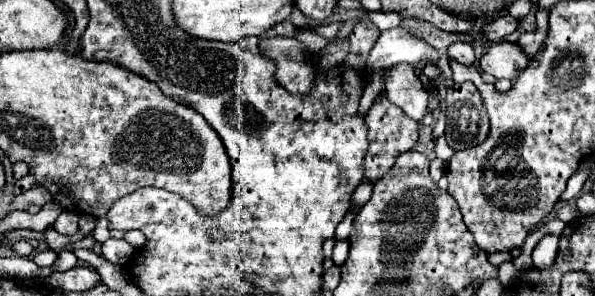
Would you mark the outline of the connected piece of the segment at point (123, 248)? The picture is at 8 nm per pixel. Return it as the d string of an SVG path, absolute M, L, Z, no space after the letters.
M107 239L105 243L101 243L101 255L105 259L109 259L111 263L127 263L127 259L133 255L133 247L125 241L125 239Z

